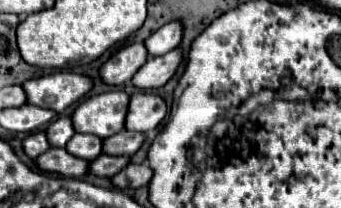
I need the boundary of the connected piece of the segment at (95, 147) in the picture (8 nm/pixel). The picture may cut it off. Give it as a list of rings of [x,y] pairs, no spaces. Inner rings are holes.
[[[75,133],[67,147],[65,147],[71,155],[79,157],[79,159],[95,159],[99,153],[101,153],[101,139],[95,137],[95,135],[83,135],[83,133]]]

